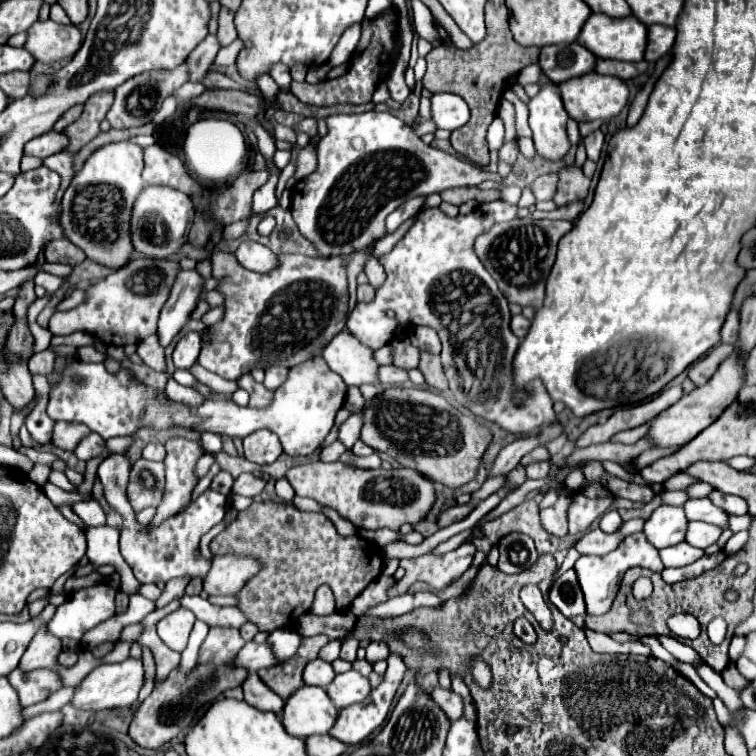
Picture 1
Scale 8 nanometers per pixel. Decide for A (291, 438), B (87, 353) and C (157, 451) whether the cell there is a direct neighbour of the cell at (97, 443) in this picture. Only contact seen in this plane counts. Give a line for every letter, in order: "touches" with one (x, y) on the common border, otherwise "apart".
A: touches (99, 435)
B: apart
C: apart

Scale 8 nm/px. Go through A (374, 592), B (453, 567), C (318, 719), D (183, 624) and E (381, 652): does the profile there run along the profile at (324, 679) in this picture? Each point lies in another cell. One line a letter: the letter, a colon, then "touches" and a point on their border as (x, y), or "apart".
A: apart
B: apart
C: touches (315, 685)
D: apart
E: apart

